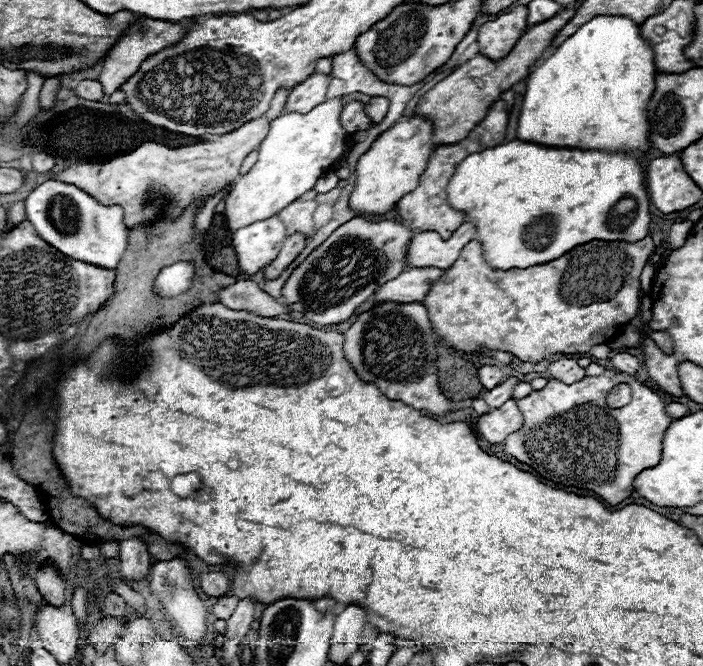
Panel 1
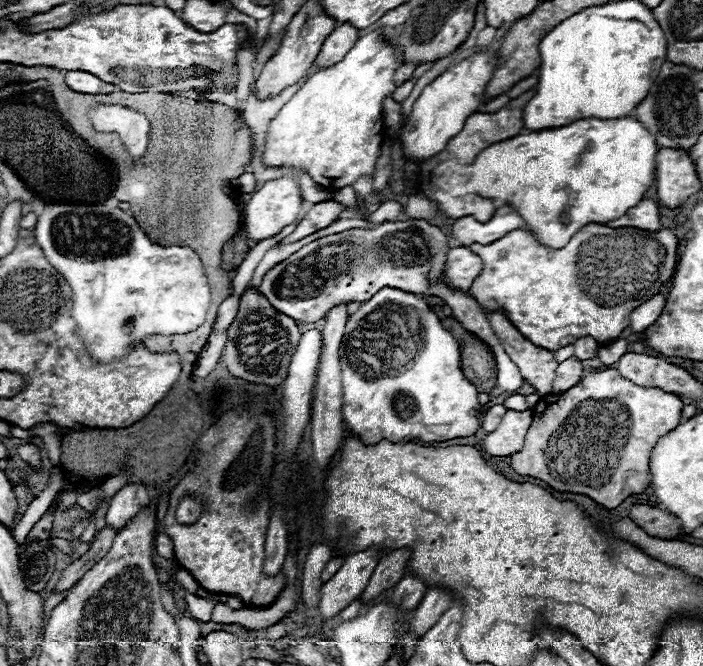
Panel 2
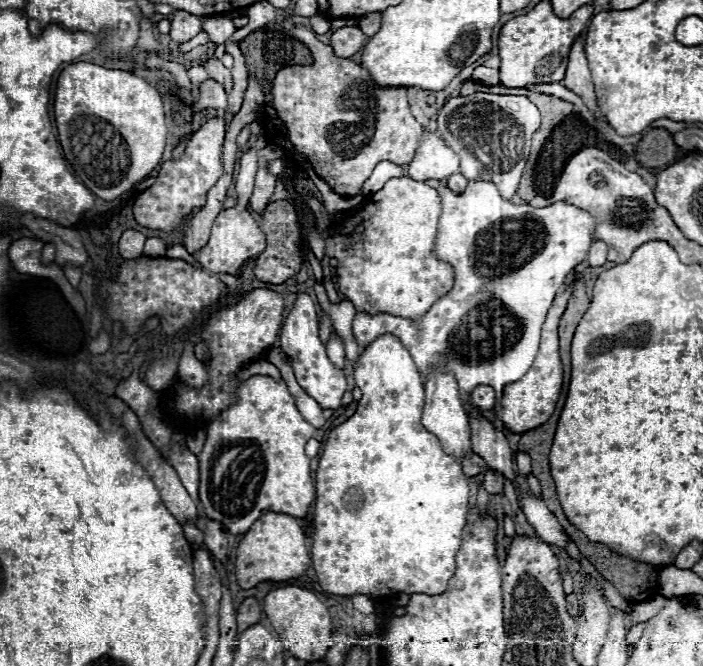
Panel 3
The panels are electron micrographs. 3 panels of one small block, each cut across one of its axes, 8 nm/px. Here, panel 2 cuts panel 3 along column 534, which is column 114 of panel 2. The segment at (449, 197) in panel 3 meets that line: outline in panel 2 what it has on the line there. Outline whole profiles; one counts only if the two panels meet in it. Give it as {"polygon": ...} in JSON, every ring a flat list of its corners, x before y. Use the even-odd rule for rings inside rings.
{"polygon":[[46,204,34,228,36,242,50,264,66,278,74,292,72,316,78,322,92,358,110,362,126,354,130,344,142,342,146,334,186,334,202,326,210,308,210,286,200,256,188,246,164,248,152,244,138,222,120,208]]}

